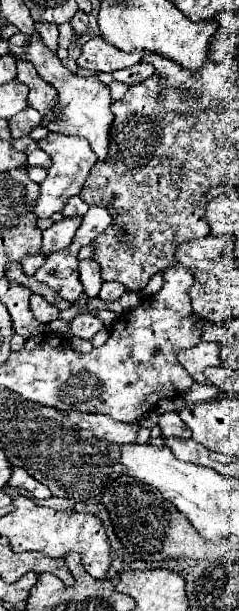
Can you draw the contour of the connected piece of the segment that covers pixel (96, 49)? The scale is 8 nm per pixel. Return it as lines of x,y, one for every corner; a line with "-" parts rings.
93,37
89,39
83,49
81,55
77,59
79,67
91,69
91,71
117,71
123,67
131,67
135,63
139,63
143,59
143,51
133,51
133,53
125,53
113,45
109,45
103,37

